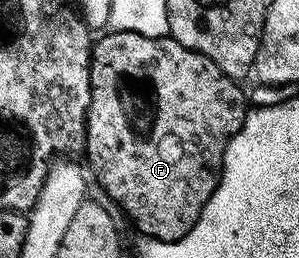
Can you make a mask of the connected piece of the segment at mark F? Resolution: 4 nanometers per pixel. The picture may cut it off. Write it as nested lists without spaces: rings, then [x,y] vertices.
[[[107,31],[103,38],[96,40],[91,46],[91,102],[87,112],[87,143],[85,146],[85,158],[91,164],[99,185],[117,201],[121,208],[127,212],[127,217],[140,229],[144,238],[153,241],[176,241],[181,239],[197,223],[201,211],[207,200],[211,198],[217,186],[219,186],[219,174],[223,172],[223,156],[228,143],[241,131],[249,112],[249,104],[243,98],[243,85],[235,81],[213,59],[205,59],[197,51],[189,51],[181,47],[169,35],[166,37],[150,37],[149,35],[137,35],[133,31]]]

